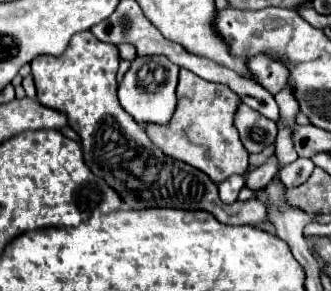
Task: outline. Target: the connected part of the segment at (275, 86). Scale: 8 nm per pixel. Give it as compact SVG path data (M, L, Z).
M255 55L249 59L249 69L257 83L265 89L269 89L273 95L283 89L283 85L289 79L289 69L285 63L273 59L271 55Z

